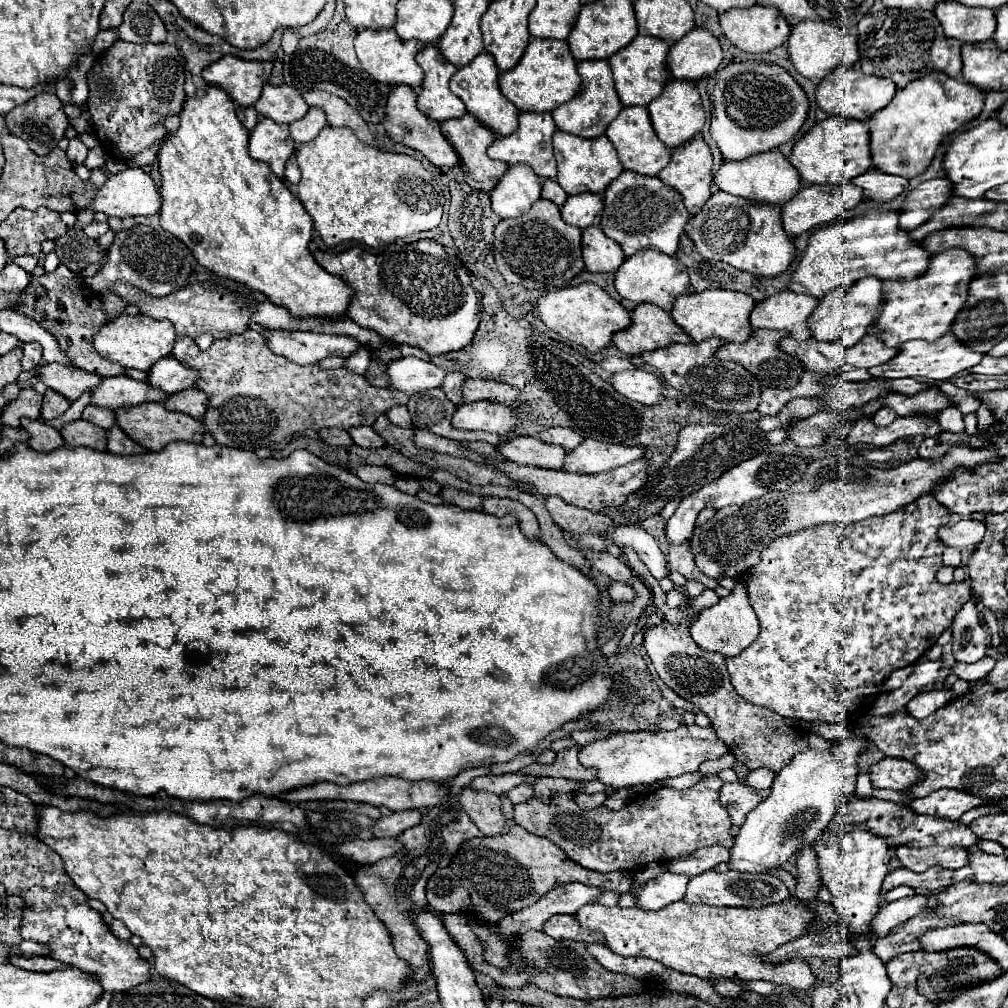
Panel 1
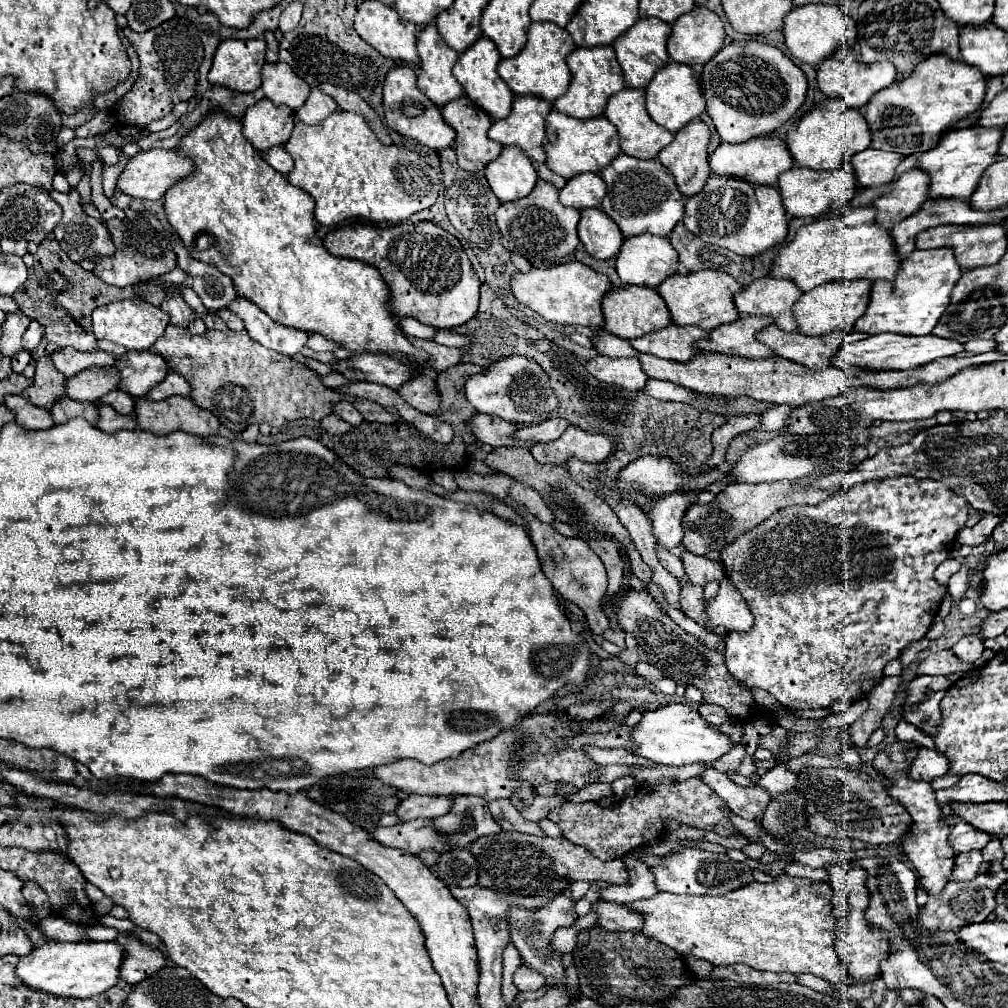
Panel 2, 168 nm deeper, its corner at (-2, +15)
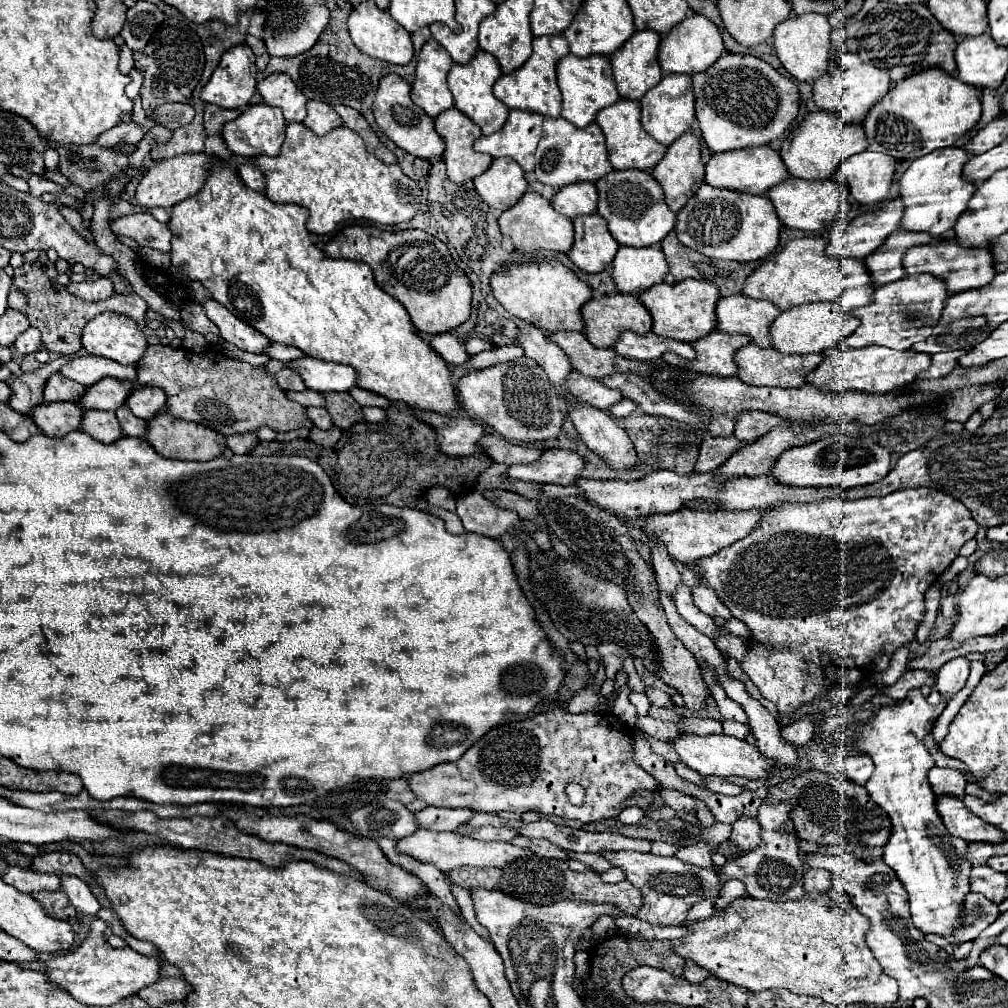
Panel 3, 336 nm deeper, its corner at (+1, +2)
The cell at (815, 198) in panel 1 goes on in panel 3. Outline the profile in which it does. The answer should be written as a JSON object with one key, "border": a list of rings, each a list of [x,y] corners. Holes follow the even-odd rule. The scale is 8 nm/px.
{"border":[[[787,178],[779,186],[773,186],[767,192],[767,196],[775,206],[779,220],[785,226],[805,230],[805,232],[813,232],[813,230],[819,230],[819,228],[825,228],[827,224],[831,224],[837,218],[839,206],[845,198],[835,180],[813,182],[813,180],[797,180],[797,178]]]}

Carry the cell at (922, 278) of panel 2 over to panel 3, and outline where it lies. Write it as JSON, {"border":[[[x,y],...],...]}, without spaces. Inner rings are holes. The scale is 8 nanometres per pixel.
{"border":[[[911,274],[897,282],[883,284],[875,290],[873,302],[869,306],[851,310],[851,314],[861,320],[861,326],[851,336],[847,336],[845,342],[853,348],[877,344],[893,350],[909,350],[913,344],[929,338],[933,326],[937,324],[945,308],[945,302],[947,302],[945,286],[941,286],[937,278],[929,278],[929,274]]]}

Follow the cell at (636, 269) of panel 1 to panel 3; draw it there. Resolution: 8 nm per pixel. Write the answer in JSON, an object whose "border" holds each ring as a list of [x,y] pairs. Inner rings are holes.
{"border":[[[621,246],[613,260],[613,282],[621,294],[639,296],[661,284],[669,274],[665,254],[659,248]]]}

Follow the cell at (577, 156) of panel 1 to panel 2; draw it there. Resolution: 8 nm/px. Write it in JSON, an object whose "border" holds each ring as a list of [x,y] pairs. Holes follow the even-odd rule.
{"border":[[[552,107],[552,111],[546,117],[546,139],[544,139],[546,165],[556,175],[562,175],[566,179],[586,171],[600,173],[604,165],[608,165],[620,153],[618,143],[620,143],[618,131],[604,115],[594,119],[576,119]]]}

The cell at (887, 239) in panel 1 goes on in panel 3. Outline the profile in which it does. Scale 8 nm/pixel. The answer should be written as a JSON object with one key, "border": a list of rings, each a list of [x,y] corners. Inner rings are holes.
{"border":[[[807,236],[807,238],[795,238],[791,240],[779,254],[775,254],[773,258],[765,260],[747,280],[745,280],[745,290],[743,294],[749,298],[763,298],[763,300],[771,300],[773,304],[781,306],[781,310],[789,310],[797,304],[809,304],[809,302],[829,302],[829,300],[837,300],[842,297],[842,308],[845,312],[849,312],[857,306],[867,306],[873,298],[875,292],[875,284],[871,278],[871,272],[867,272],[867,266],[861,258],[829,258],[825,254],[825,246],[829,242],[825,242],[823,236]]]}

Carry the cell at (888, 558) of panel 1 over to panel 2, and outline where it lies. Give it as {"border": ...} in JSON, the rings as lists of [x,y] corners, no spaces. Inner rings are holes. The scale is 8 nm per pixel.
{"border":[[[900,477],[900,479],[888,479],[888,481],[868,481],[868,483],[854,485],[850,489],[836,491],[818,505],[796,505],[796,507],[778,509],[766,521],[752,527],[744,535],[736,537],[736,541],[732,541],[730,545],[724,545],[720,555],[722,555],[726,577],[740,591],[740,595],[744,597],[744,601],[748,603],[754,615],[752,629],[744,633],[726,633],[724,659],[726,659],[728,671],[738,681],[744,681],[748,687],[766,689],[788,709],[820,709],[820,707],[830,707],[830,703],[838,699],[856,701],[866,697],[870,689],[874,689],[880,683],[884,665],[892,659],[898,659],[904,647],[924,637],[932,619],[936,617],[944,589],[934,581],[934,571],[944,559],[948,559],[956,533],[968,521],[968,507],[970,505],[964,497],[956,495],[948,485],[936,483],[932,479],[918,481],[914,477]]]}

